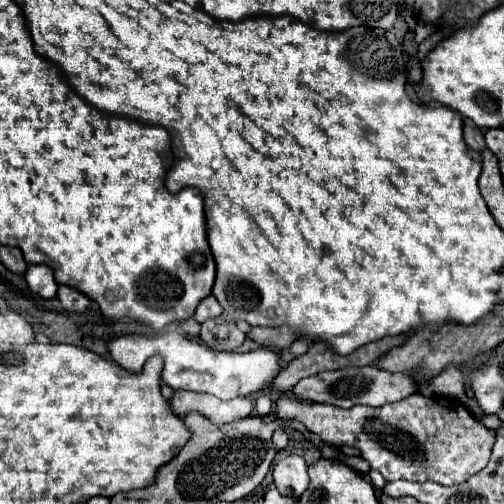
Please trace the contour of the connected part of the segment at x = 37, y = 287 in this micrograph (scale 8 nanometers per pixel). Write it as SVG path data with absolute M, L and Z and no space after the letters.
M31 264L25 272L25 280L29 288L41 298L55 298L59 284L55 282L53 270L47 264Z

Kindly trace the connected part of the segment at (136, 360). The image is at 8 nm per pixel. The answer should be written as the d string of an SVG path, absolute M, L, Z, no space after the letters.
M165 332L159 336L121 334L109 340L107 348L113 360L131 372L141 372L147 358L163 356L165 366L163 366L161 378L165 384L169 384L173 390L207 392L221 400L249 396L253 392L259 392L271 386L271 382L281 370L279 356L269 348L257 348L251 352L221 352L221 350L209 348L207 344L195 342L179 332Z

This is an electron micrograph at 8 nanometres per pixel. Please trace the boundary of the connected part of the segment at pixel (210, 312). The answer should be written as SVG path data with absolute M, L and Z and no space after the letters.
M215 296L203 298L203 300L199 302L197 310L195 310L195 318L197 318L199 322L205 322L205 320L209 320L209 318L213 318L213 316L219 316L219 314L221 314L221 304L217 302Z

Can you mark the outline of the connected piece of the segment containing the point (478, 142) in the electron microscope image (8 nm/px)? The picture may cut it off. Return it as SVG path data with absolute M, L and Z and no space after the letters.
M463 118L463 124L465 124L465 142L471 150L477 150L477 152L483 152L485 150L485 140L483 140L483 132L469 120L469 118Z

